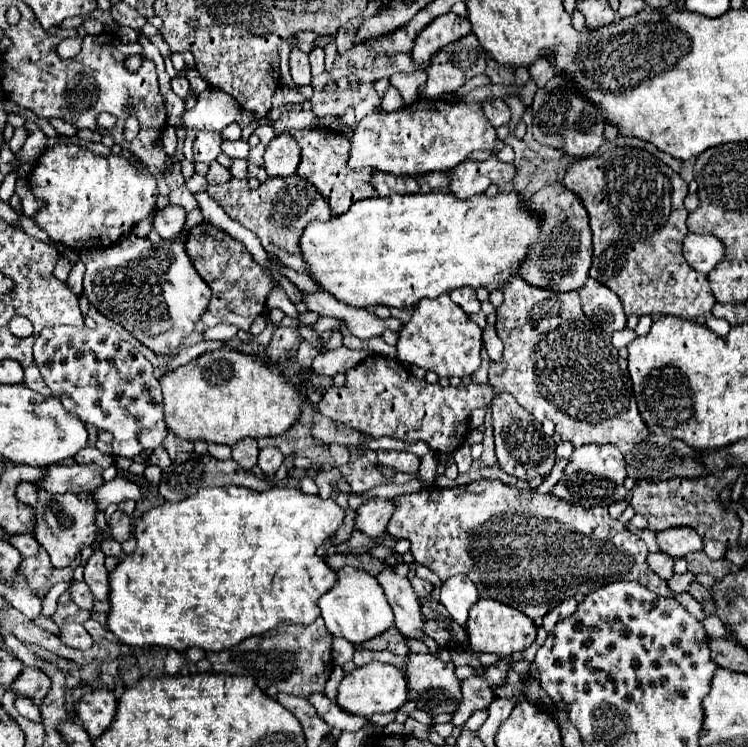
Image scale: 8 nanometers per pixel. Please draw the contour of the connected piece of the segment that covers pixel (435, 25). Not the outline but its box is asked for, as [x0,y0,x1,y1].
[411,12,471,64]

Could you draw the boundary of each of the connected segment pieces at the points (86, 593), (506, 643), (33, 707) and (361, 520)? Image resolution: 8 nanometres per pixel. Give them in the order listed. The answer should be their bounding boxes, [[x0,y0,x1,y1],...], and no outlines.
[[69,580,93,610],[465,598,537,656],[15,698,41,722],[353,498,393,538]]

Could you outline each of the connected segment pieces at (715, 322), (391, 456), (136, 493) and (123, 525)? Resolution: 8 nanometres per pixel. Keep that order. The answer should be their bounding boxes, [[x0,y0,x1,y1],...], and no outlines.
[[705,316,731,338],[377,450,419,474],[93,476,141,510],[109,510,131,542]]

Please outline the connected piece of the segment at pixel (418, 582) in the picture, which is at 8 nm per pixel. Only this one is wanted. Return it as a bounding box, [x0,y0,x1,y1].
[411,576,435,598]

